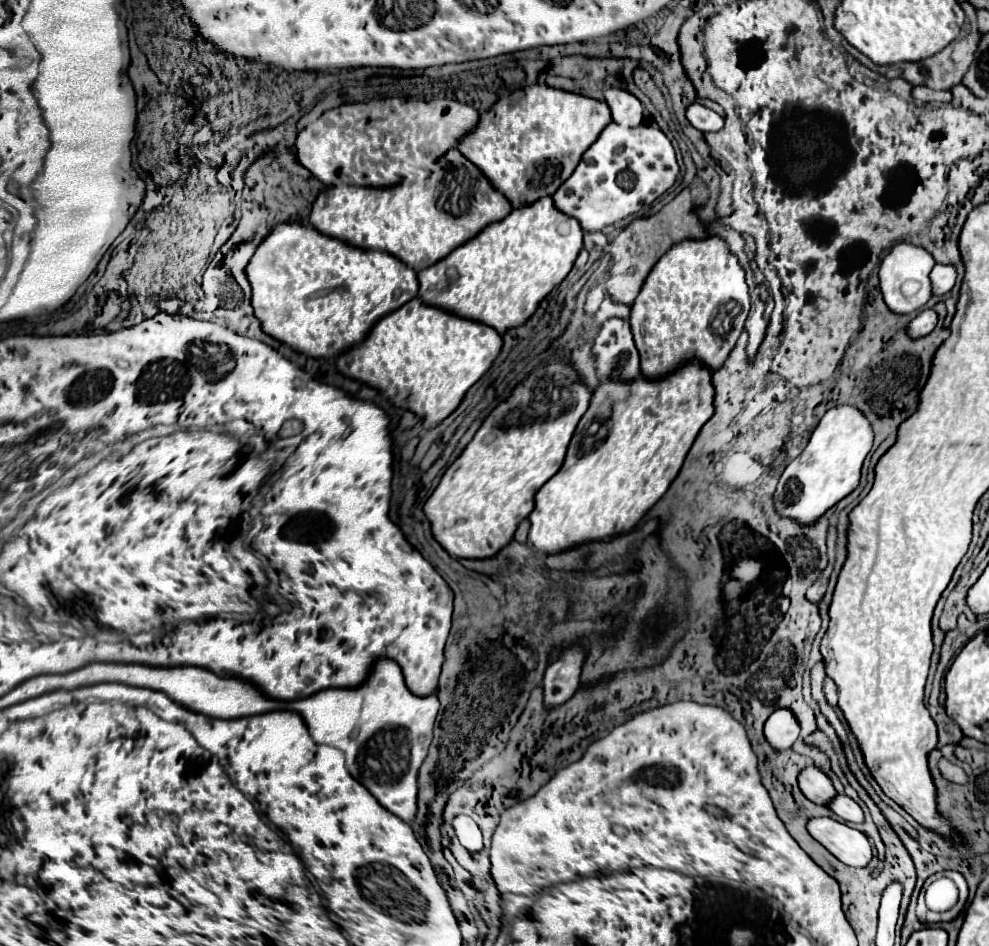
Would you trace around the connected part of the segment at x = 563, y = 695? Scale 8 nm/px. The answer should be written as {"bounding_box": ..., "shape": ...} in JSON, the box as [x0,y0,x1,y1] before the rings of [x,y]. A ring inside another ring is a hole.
{"bounding_box":[544,646,584,710],"shape":[[[574,646],[562,654],[556,662],[552,662],[546,668],[544,674],[544,706],[546,710],[552,710],[556,706],[566,704],[576,688],[578,688],[578,678],[580,678],[580,668],[584,662],[584,646]]]}

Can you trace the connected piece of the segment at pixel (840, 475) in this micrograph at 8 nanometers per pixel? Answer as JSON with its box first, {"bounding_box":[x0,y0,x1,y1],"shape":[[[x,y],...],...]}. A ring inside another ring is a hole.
{"bounding_box":[774,406,872,526],"shape":[[[836,406],[824,414],[804,452],[786,466],[774,492],[774,510],[798,526],[814,526],[830,508],[860,484],[862,462],[872,448],[872,428],[854,406]]]}

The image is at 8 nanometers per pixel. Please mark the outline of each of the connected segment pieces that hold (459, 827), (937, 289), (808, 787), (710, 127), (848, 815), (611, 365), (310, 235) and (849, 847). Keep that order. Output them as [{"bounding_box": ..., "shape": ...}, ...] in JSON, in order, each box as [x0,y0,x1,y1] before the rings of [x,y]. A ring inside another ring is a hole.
[{"bounding_box":[454,816,482,852],"shape":[[[456,816],[454,818],[454,830],[460,840],[460,844],[468,852],[480,852],[482,850],[482,832],[478,830],[476,822],[466,816]]]},{"bounding_box":[930,264,956,296],"shape":[[[936,264],[930,272],[930,282],[932,282],[932,292],[936,296],[948,294],[954,288],[954,282],[956,282],[956,266]]]},{"bounding_box":[798,764,836,806],"shape":[[[812,764],[812,766],[806,766],[806,768],[800,772],[798,784],[800,784],[802,794],[804,794],[808,800],[812,800],[812,802],[816,802],[816,804],[822,804],[822,806],[836,794],[836,790],[834,790],[830,778],[828,778],[820,768],[816,768],[814,764]]]},{"bounding_box":[686,102,724,134],"shape":[[[694,102],[694,104],[688,106],[686,118],[702,134],[706,134],[706,132],[720,132],[724,128],[724,118],[718,116],[714,110],[710,110],[706,106],[700,106],[698,102]]]},{"bounding_box":[826,794,864,822],"shape":[[[836,794],[826,806],[828,806],[834,814],[838,814],[840,818],[844,818],[844,820],[848,820],[848,822],[862,822],[862,820],[864,820],[862,808],[860,808],[852,798],[848,798],[846,794]]]},{"bounding_box":[594,318,640,378],"shape":[[[610,318],[594,340],[594,354],[600,378],[636,378],[640,374],[638,350],[628,320]]]},{"bounding_box":[246,220,418,358],"shape":[[[292,220],[280,222],[270,230],[246,266],[246,276],[252,284],[252,308],[262,330],[290,348],[314,358],[336,356],[356,342],[362,342],[378,318],[398,310],[418,294],[416,272],[388,252],[362,250]]]},{"bounding_box":[808,818,872,866],"shape":[[[812,818],[808,822],[808,832],[846,866],[866,866],[872,858],[868,838],[860,830],[854,830],[838,820]]]}]

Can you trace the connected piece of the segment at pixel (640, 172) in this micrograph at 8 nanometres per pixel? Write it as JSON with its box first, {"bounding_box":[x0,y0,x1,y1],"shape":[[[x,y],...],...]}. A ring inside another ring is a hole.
{"bounding_box":[552,88,678,232],"shape":[[[608,88],[604,100],[612,110],[614,122],[606,126],[598,136],[598,142],[586,150],[578,170],[574,170],[574,178],[568,178],[552,196],[556,208],[574,216],[588,232],[598,232],[630,214],[636,214],[644,204],[654,202],[662,192],[666,192],[678,176],[676,154],[670,140],[660,128],[640,124],[640,100],[620,88]]]}

